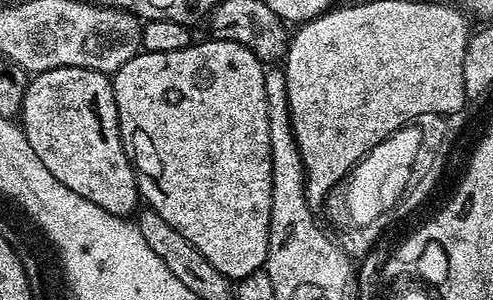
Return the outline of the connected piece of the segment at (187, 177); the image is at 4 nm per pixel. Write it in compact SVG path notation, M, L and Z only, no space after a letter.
M207 38L207 43L191 42L184 49L172 53L152 53L142 51L134 55L118 71L113 72L114 96L118 110L118 124L122 134L122 144L138 176L138 190L156 213L168 221L173 229L179 230L220 271L231 281L248 277L248 273L263 270L268 253L270 236L270 210L272 209L272 149L268 133L268 105L266 104L266 72L261 59L244 45L233 43L230 39Z

